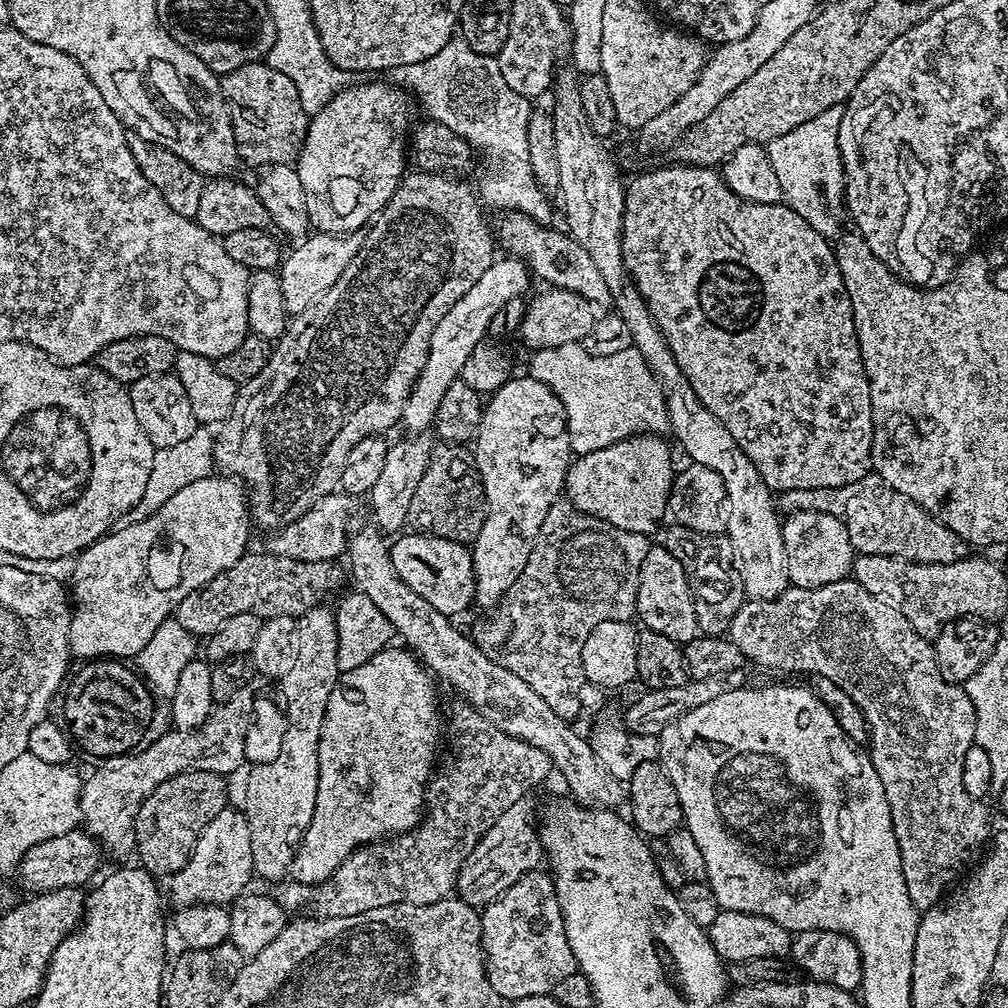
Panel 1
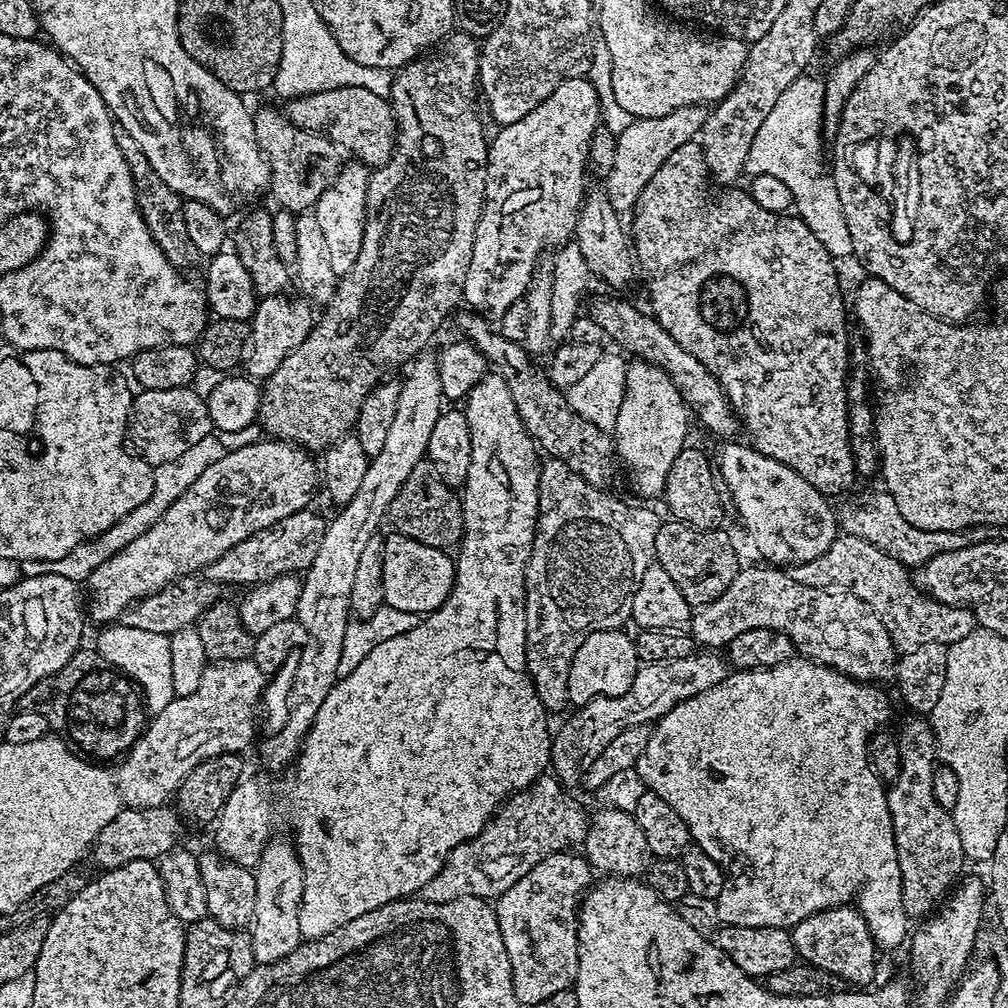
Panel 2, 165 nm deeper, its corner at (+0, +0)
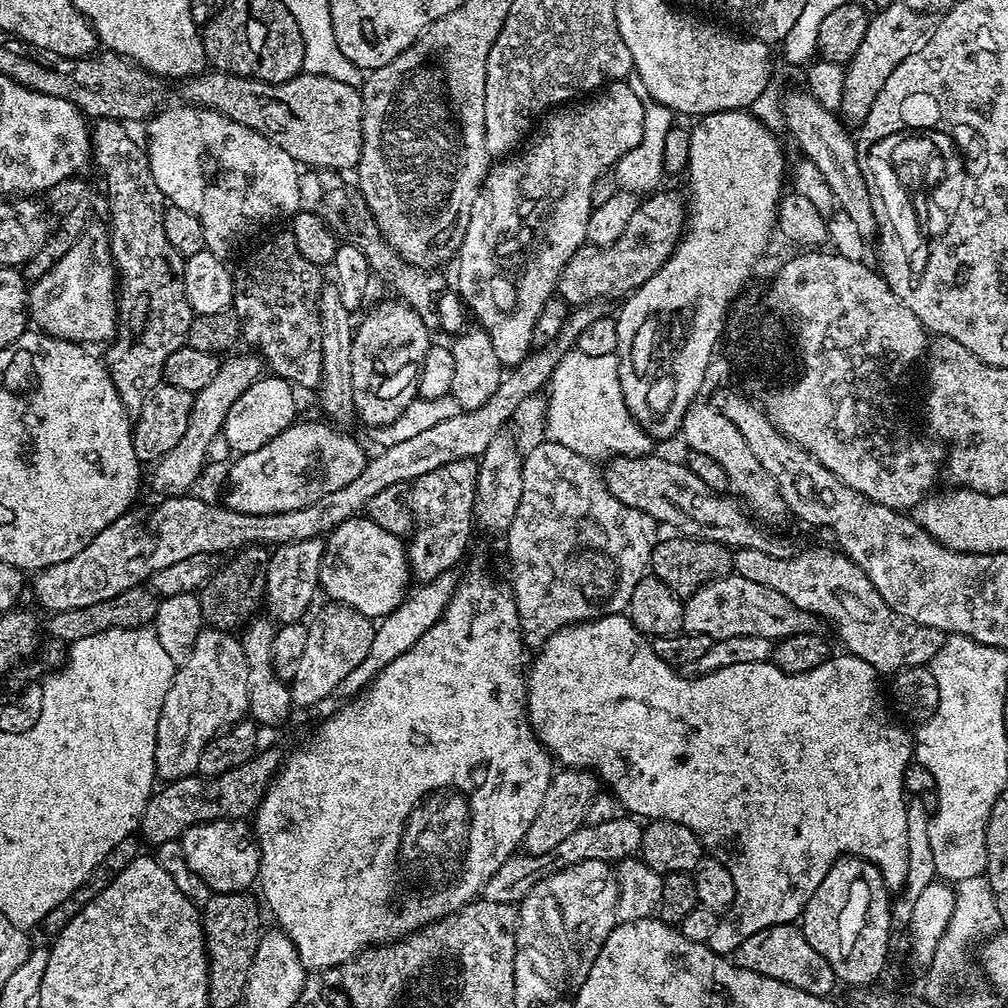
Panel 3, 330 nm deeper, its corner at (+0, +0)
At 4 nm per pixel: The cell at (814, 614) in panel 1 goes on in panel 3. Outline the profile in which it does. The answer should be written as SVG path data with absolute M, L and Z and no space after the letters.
M735 574L720 576L704 584L692 596L683 601L683 631L688 634L706 636L709 641L735 636L761 636L773 642L786 636L797 636L803 632L816 632L817 617L794 606L790 598L782 598L778 590L770 590L750 578Z

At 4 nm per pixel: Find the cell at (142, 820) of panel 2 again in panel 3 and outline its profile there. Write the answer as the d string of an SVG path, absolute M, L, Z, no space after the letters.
M268 748L257 751L252 759L247 760L244 764L240 764L237 768L226 770L217 776L202 776L193 774L183 776L180 780L173 780L163 785L164 789L157 791L152 799L148 801L144 812L141 813L138 821L138 832L141 832L152 846L161 844L162 842L170 842L171 840L179 840L180 836L190 826L201 824L202 822L210 822L211 820L238 820L248 818L253 815L260 799L264 797L264 789L267 788L269 780L272 779L277 768L282 763L282 752L276 748Z

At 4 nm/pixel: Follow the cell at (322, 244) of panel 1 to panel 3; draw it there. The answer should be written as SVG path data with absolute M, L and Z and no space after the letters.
M229 355L219 361L219 368L214 378L206 386L198 390L192 397L192 409L190 410L190 422L186 426L186 434L178 438L174 450L170 450L165 456L160 457L151 465L152 488L159 494L180 494L188 488L200 476L204 468L204 459L208 456L208 447L212 439L221 435L224 418L230 406L238 402L240 395L247 390L262 375L262 361L259 355L236 356Z

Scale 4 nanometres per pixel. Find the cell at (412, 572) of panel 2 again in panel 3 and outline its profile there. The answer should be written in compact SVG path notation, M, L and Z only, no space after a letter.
M348 518L325 539L319 587L335 603L342 603L373 620L389 615L406 597L407 549L403 539L369 519Z

